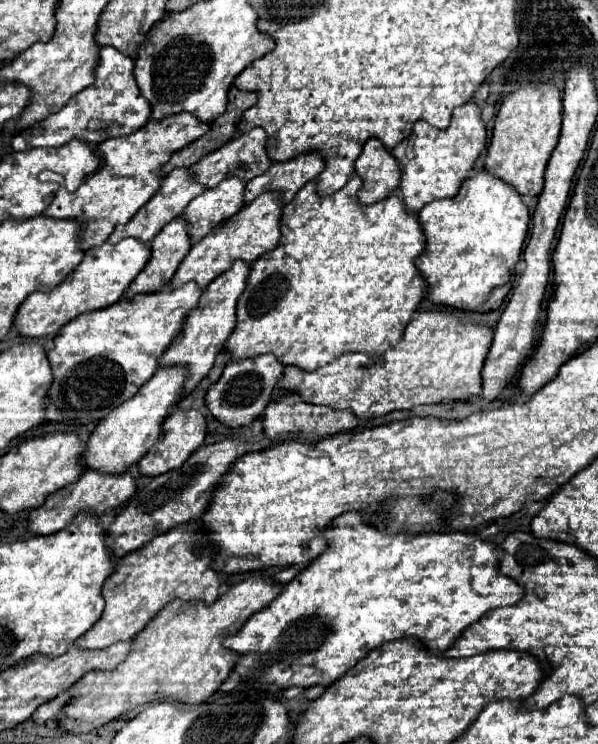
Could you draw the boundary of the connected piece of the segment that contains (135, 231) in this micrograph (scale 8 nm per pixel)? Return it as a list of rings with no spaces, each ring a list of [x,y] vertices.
[[[176,169],[172,171],[168,177],[162,179],[160,183],[160,189],[156,191],[156,195],[126,223],[126,225],[120,225],[114,229],[114,233],[108,237],[108,243],[118,243],[126,237],[134,237],[134,239],[140,239],[142,243],[150,243],[166,223],[170,223],[172,219],[180,217],[182,211],[186,209],[186,205],[198,197],[200,193],[204,193],[204,187],[200,183],[196,183],[194,179],[190,179],[190,169]]]

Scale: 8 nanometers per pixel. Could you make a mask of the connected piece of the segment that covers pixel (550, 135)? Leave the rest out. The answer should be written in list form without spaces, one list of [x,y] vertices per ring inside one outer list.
[[[524,83],[508,95],[494,121],[490,147],[486,151],[484,169],[514,187],[520,195],[540,195],[544,185],[546,163],[558,143],[562,123],[562,99],[552,83]]]

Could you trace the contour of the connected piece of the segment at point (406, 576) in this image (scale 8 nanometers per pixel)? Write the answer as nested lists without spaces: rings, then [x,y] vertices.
[[[348,511],[340,517],[336,517],[332,521],[332,527],[328,525],[326,533],[324,533],[324,539],[328,543],[328,549],[312,559],[304,571],[300,571],[290,583],[284,585],[284,591],[280,591],[280,595],[268,605],[264,607],[262,611],[258,611],[256,615],[252,615],[240,631],[236,631],[234,635],[228,635],[224,637],[224,647],[230,649],[232,653],[238,653],[238,663],[236,667],[232,669],[236,675],[240,675],[242,681],[254,681],[262,687],[262,691],[268,691],[270,685],[278,685],[280,689],[288,689],[288,687],[312,687],[312,685],[332,685],[338,677],[342,677],[350,667],[354,667],[360,659],[364,659],[372,649],[380,647],[382,643],[388,643],[388,641],[398,641],[398,639],[406,639],[406,637],[416,637],[416,641],[420,641],[422,645],[426,645],[428,649],[436,651],[436,653],[442,653],[446,651],[454,639],[472,623],[476,623],[482,615],[486,615],[488,611],[492,609],[498,609],[498,607],[508,607],[508,605],[516,605],[522,595],[524,595],[524,589],[520,585],[514,583],[514,579],[508,579],[506,575],[502,575],[496,567],[496,561],[498,561],[498,547],[472,535],[472,533],[460,533],[460,531],[444,531],[444,533],[428,533],[428,535],[410,535],[406,531],[402,533],[388,533],[384,529],[378,529],[370,523],[364,521],[362,513],[358,511]]]

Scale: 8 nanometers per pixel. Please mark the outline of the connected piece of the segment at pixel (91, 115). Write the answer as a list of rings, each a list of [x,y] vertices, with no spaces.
[[[114,47],[100,49],[100,63],[96,67],[96,81],[70,99],[58,113],[34,123],[30,129],[12,137],[12,151],[26,151],[34,147],[62,147],[72,139],[88,145],[98,145],[104,139],[124,137],[138,131],[150,119],[150,103],[140,95],[134,79],[134,61]]]

